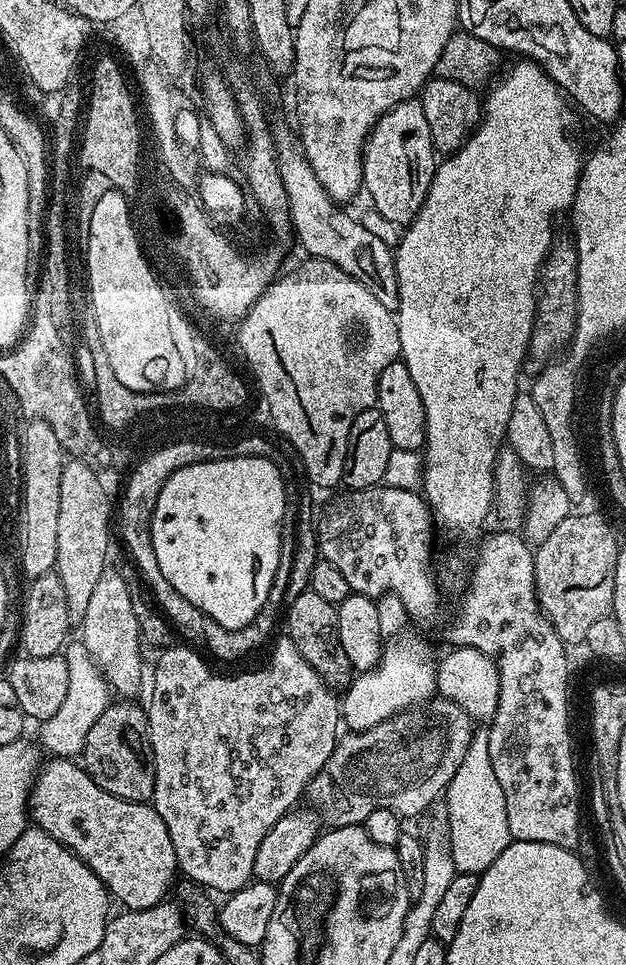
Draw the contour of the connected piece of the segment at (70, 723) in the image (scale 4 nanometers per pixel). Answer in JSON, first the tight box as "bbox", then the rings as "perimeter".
{"bbox":[40,641,112,758],"perimeter":[[[69,641],[64,650],[64,657],[69,671],[66,698],[62,700],[57,714],[41,721],[40,740],[43,746],[56,758],[76,758],[84,750],[86,734],[97,722],[99,715],[108,708],[112,700],[112,692],[101,670],[92,662],[92,656],[81,646],[79,641]]]}

